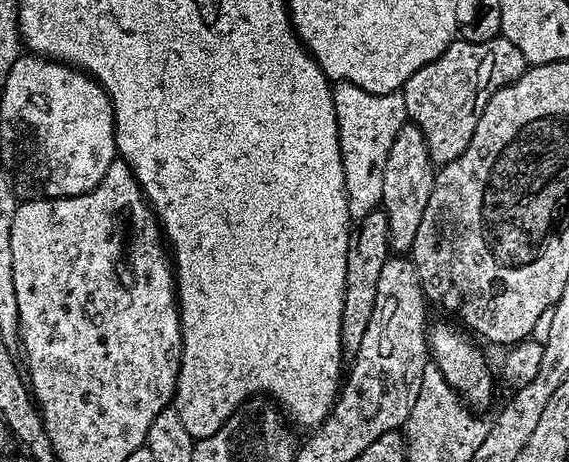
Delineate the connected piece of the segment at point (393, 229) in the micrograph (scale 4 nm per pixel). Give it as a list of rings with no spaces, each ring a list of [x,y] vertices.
[[[413,123],[404,124],[401,130],[397,130],[397,138],[393,138],[393,150],[389,150],[389,158],[385,162],[385,186],[383,187],[383,202],[381,210],[387,215],[389,222],[389,242],[391,252],[395,254],[407,254],[412,251],[414,238],[420,229],[421,218],[424,217],[425,206],[429,203],[429,196],[433,193],[436,165],[433,163],[425,134]]]

